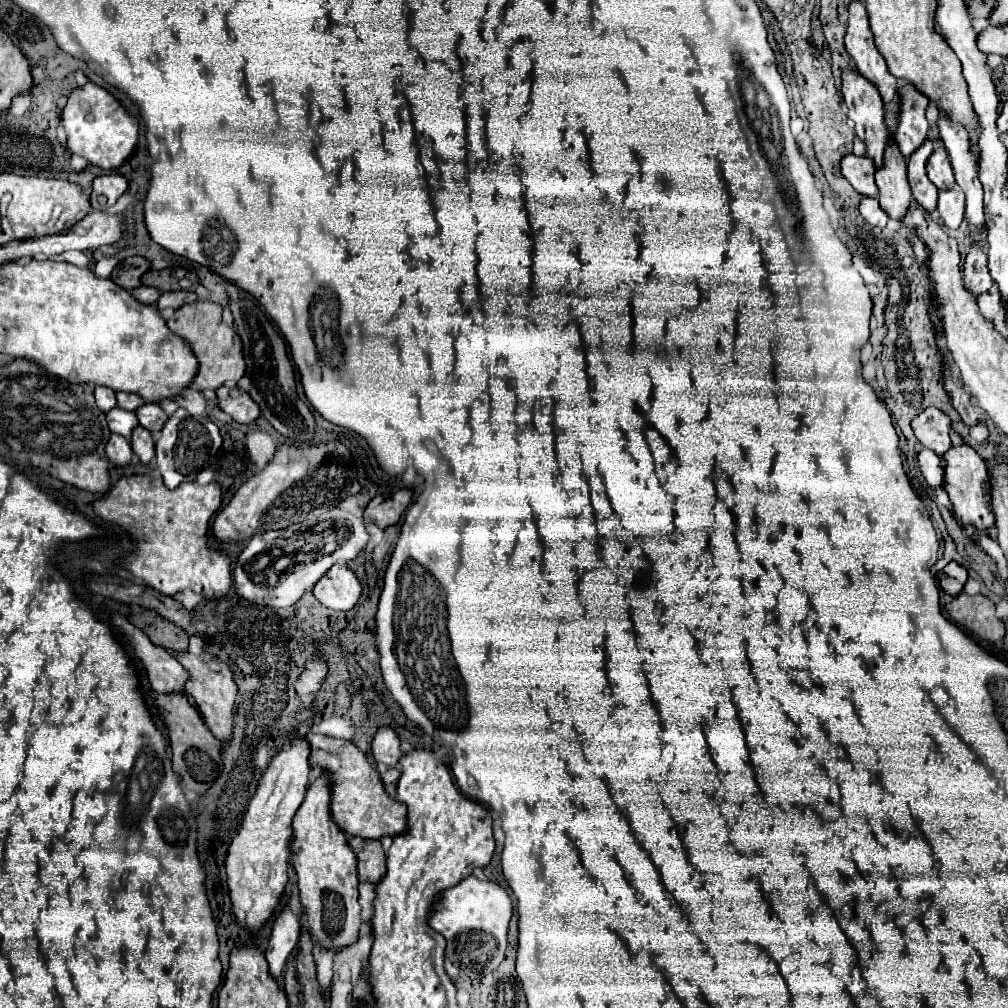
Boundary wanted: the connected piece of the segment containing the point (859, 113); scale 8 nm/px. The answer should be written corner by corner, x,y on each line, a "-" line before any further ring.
844,71
842,95
850,107
848,117
856,123
856,135
866,141
866,155
874,159
876,167
880,167
890,133
884,125
884,103
878,87
864,79
858,71

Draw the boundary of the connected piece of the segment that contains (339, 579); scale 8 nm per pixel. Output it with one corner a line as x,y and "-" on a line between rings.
334,565
314,587
316,599
330,609
350,611
356,607
362,583
348,565

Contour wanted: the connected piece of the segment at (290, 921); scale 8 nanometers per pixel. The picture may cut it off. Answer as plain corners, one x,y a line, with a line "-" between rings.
284,905
272,923
272,937
266,947
266,959
274,977
282,975
286,959
300,939
300,927
300,915
292,913
290,905

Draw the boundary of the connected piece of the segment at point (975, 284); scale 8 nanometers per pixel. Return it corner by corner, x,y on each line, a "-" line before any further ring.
970,239
970,251
964,261
964,283
974,295
988,291
994,283
988,271
988,257
984,253
984,247
984,239
980,239
980,243
972,243

